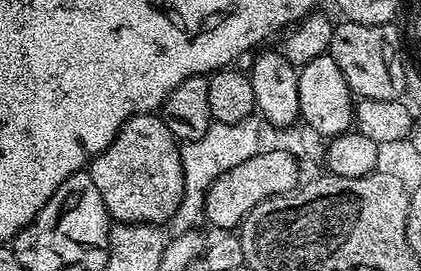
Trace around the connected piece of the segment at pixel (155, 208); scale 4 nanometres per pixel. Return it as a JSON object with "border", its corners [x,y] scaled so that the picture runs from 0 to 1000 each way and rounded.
{"border":[[[325,417],[295,458],[280,498],[230,579],[214,598],[214,635],[223,690],[252,749],[252,779],[268,819],[287,830],[368,830],[373,838],[406,819],[423,749],[432,749],[435,631],[428,583],[430,539],[418,506],[399,480],[394,454],[371,417]]]}

